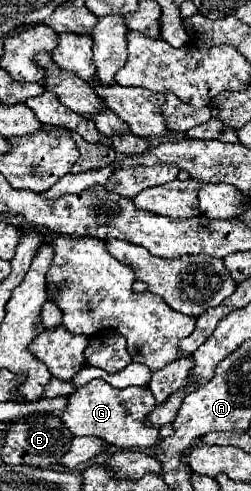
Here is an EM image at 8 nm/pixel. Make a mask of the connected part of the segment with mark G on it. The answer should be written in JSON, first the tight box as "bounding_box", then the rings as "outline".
{"bounding_box":[60,380,158,448],"outline":[[[90,380],[86,386],[78,388],[76,394],[72,394],[68,398],[68,408],[62,412],[60,420],[66,424],[66,428],[74,436],[96,436],[118,448],[150,448],[158,442],[158,430],[148,428],[144,424],[152,406],[154,406],[154,396],[146,386],[130,386],[130,388],[118,390],[118,388],[112,388],[110,384],[106,384],[104,380]]]}

